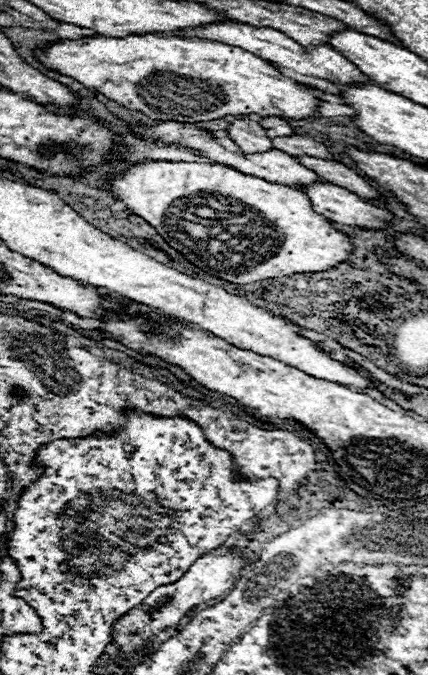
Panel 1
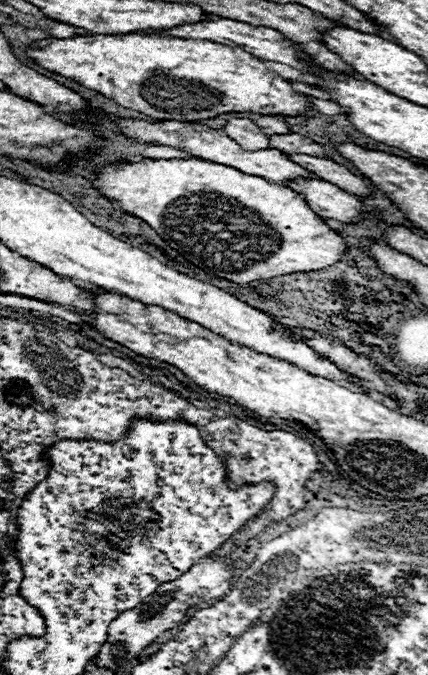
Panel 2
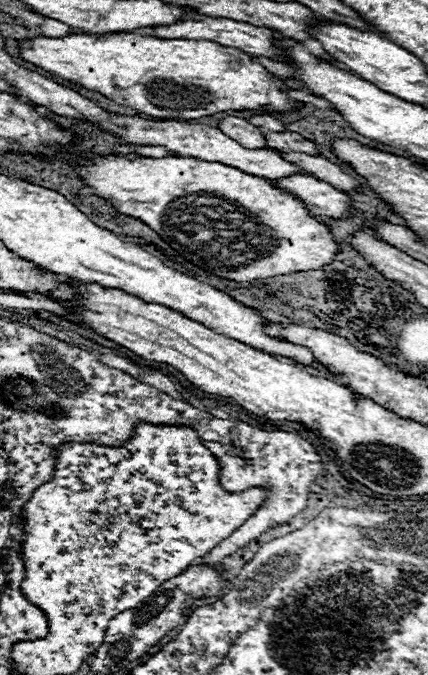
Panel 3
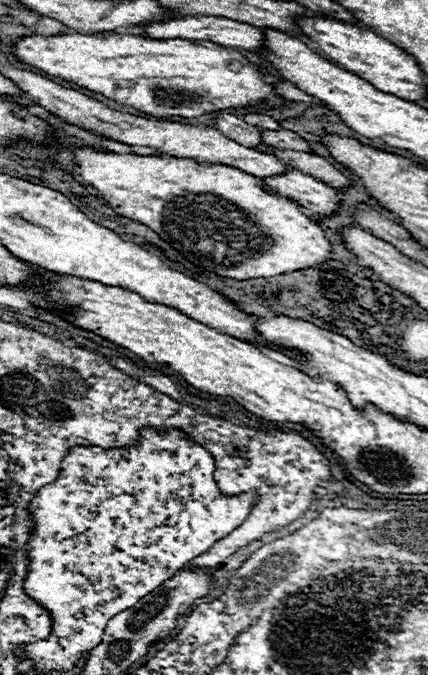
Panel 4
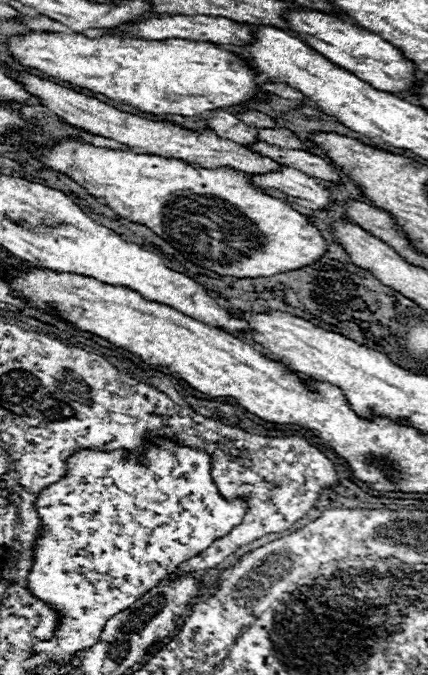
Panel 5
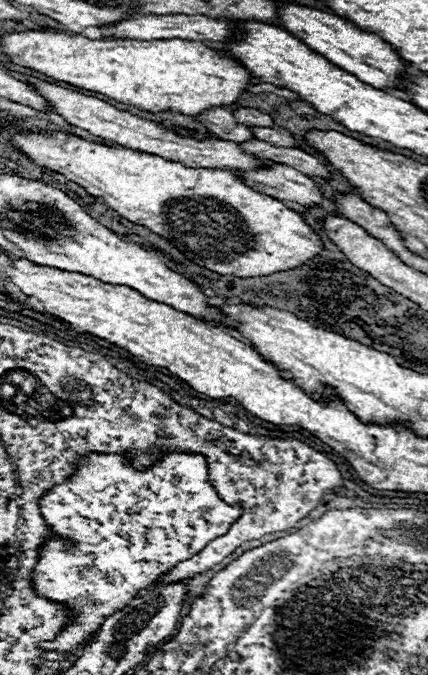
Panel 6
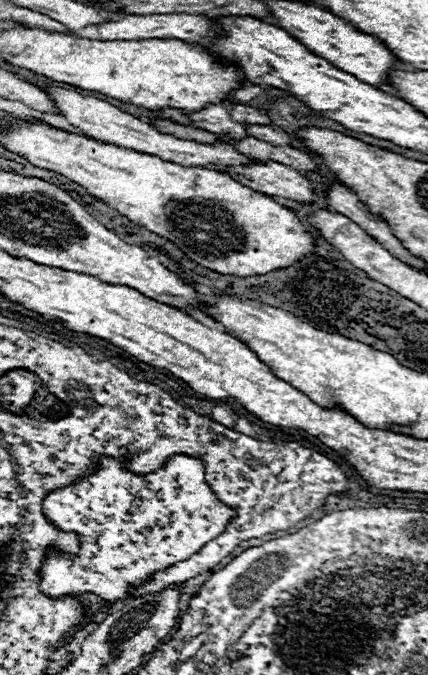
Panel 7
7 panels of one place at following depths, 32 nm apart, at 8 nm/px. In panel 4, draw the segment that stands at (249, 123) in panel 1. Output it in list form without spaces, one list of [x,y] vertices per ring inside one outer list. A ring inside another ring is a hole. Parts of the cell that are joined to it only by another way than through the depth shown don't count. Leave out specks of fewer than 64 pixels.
[[[220,114],[214,118],[214,128],[218,132],[222,132],[222,136],[246,146],[246,148],[254,148],[258,144],[262,144],[260,138],[260,130],[256,126],[246,124],[244,120],[232,116],[232,114]]]

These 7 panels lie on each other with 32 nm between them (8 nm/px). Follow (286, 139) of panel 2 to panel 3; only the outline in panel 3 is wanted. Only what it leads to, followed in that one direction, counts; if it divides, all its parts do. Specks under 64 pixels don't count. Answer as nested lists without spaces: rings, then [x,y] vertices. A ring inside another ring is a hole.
[[[288,130],[286,132],[270,132],[270,134],[266,132],[264,136],[266,136],[266,142],[270,148],[278,148],[282,152],[304,152],[304,154],[312,154],[312,156],[318,154],[316,146],[296,132],[288,132]]]

